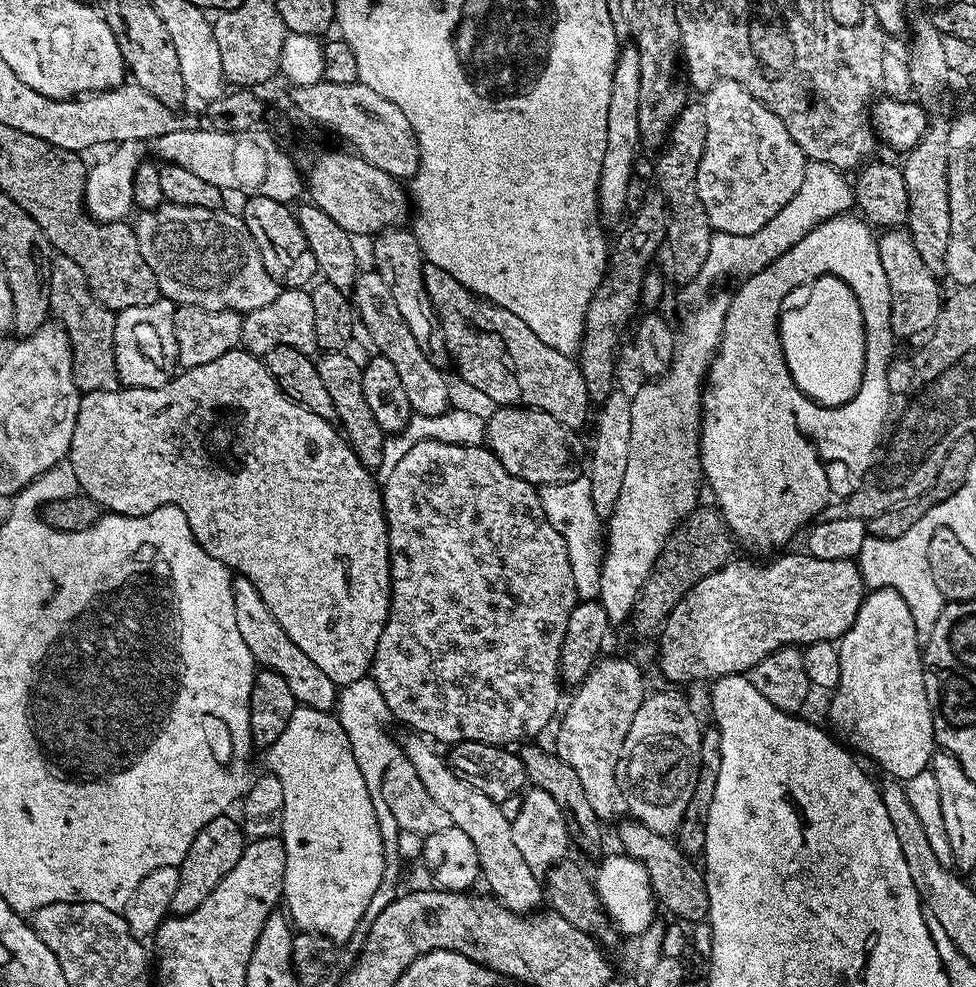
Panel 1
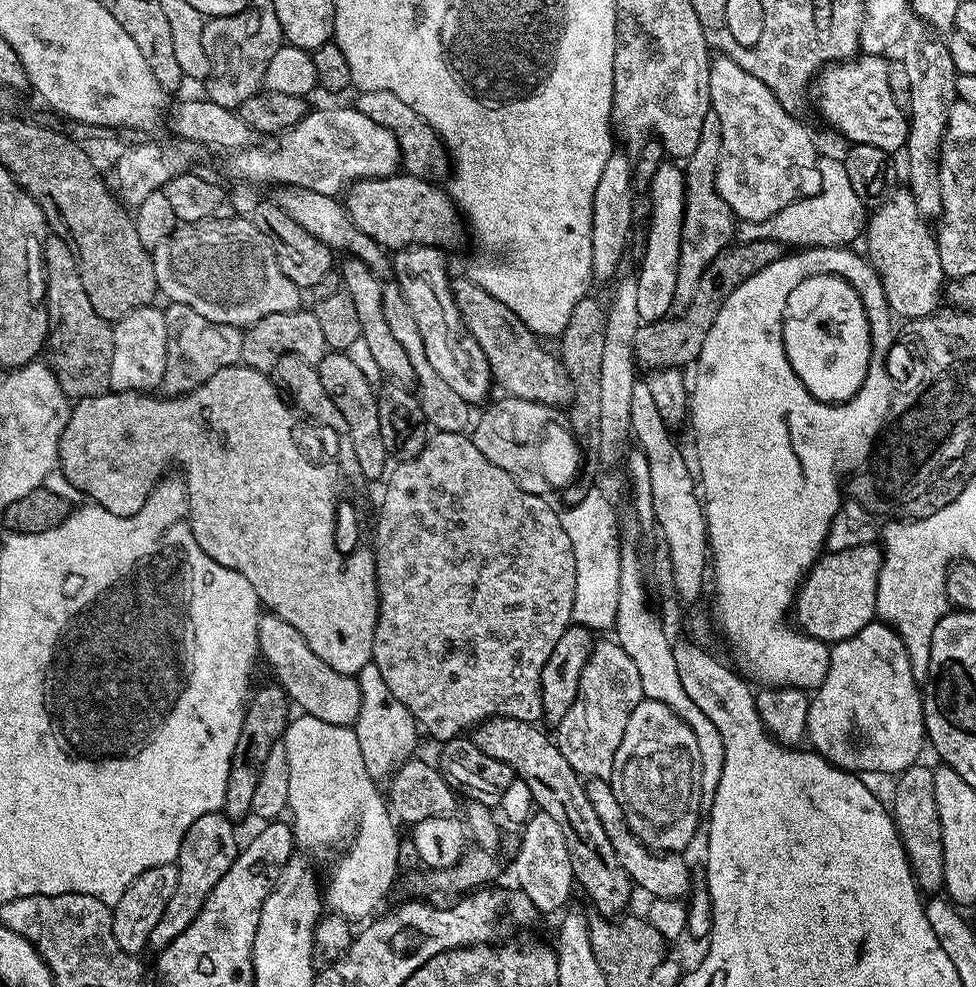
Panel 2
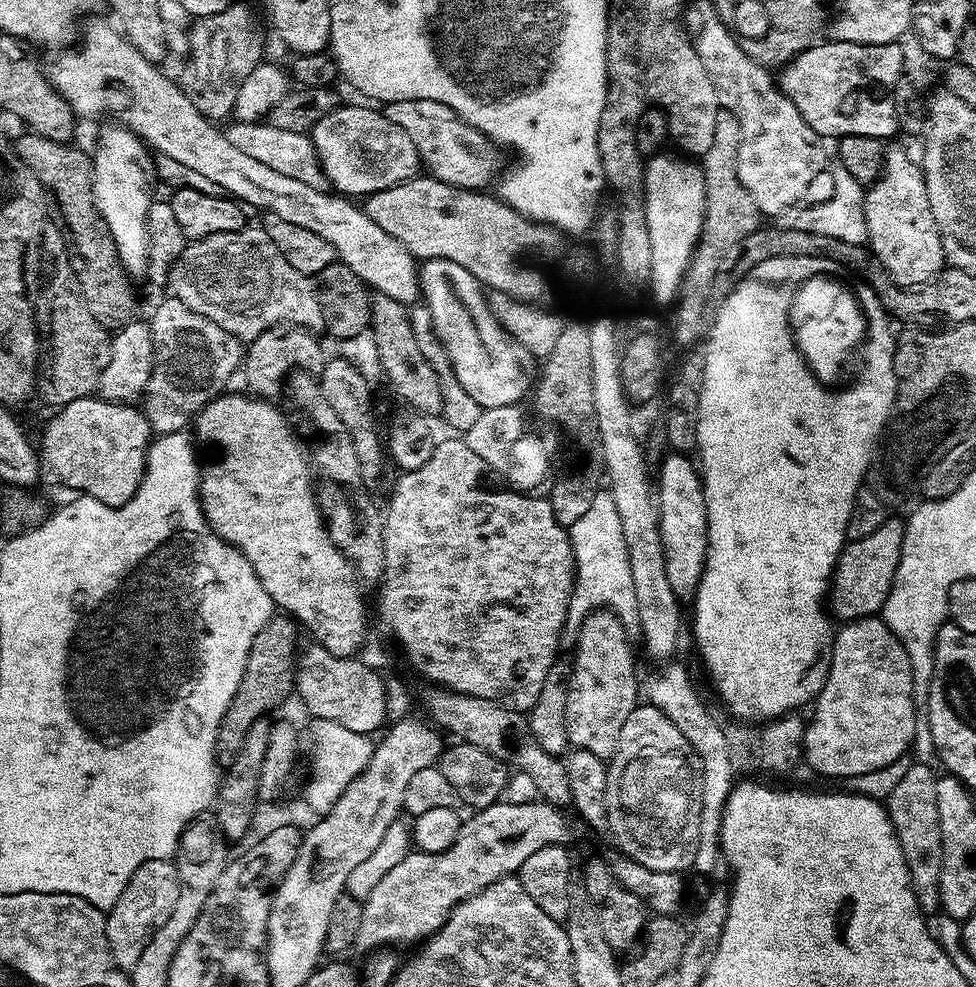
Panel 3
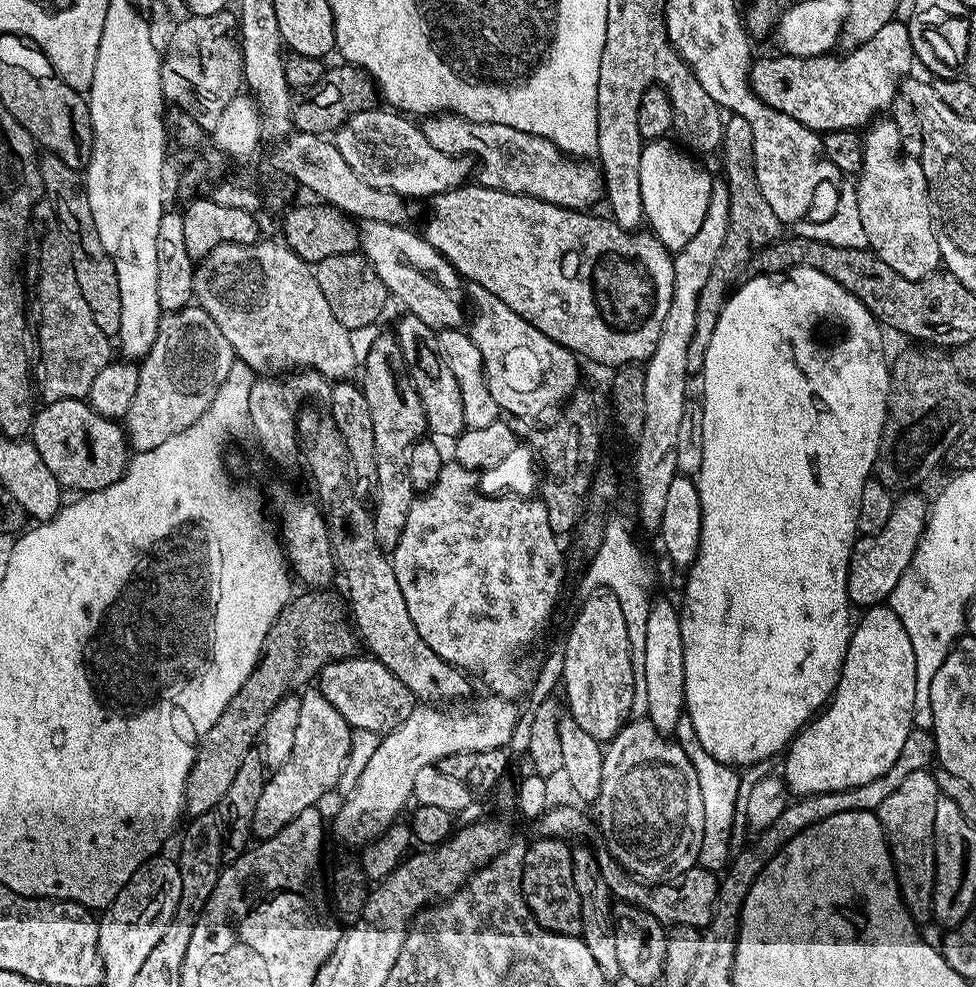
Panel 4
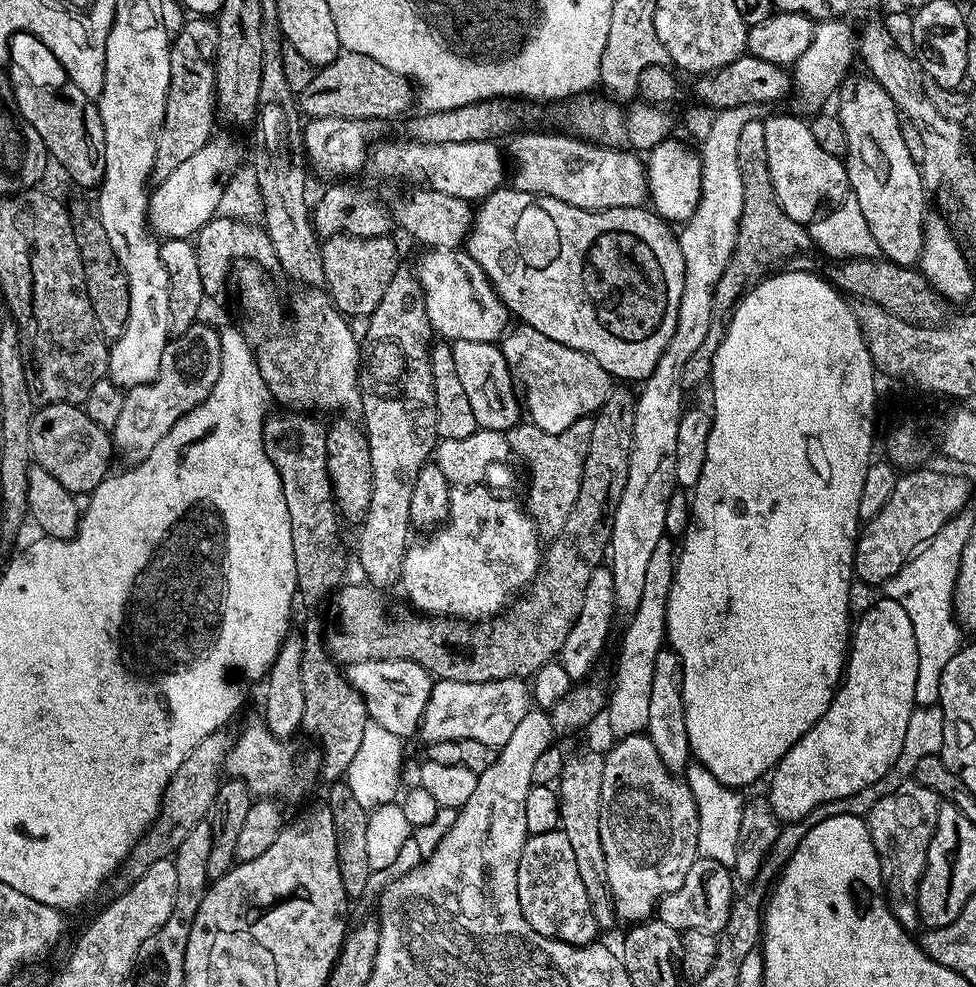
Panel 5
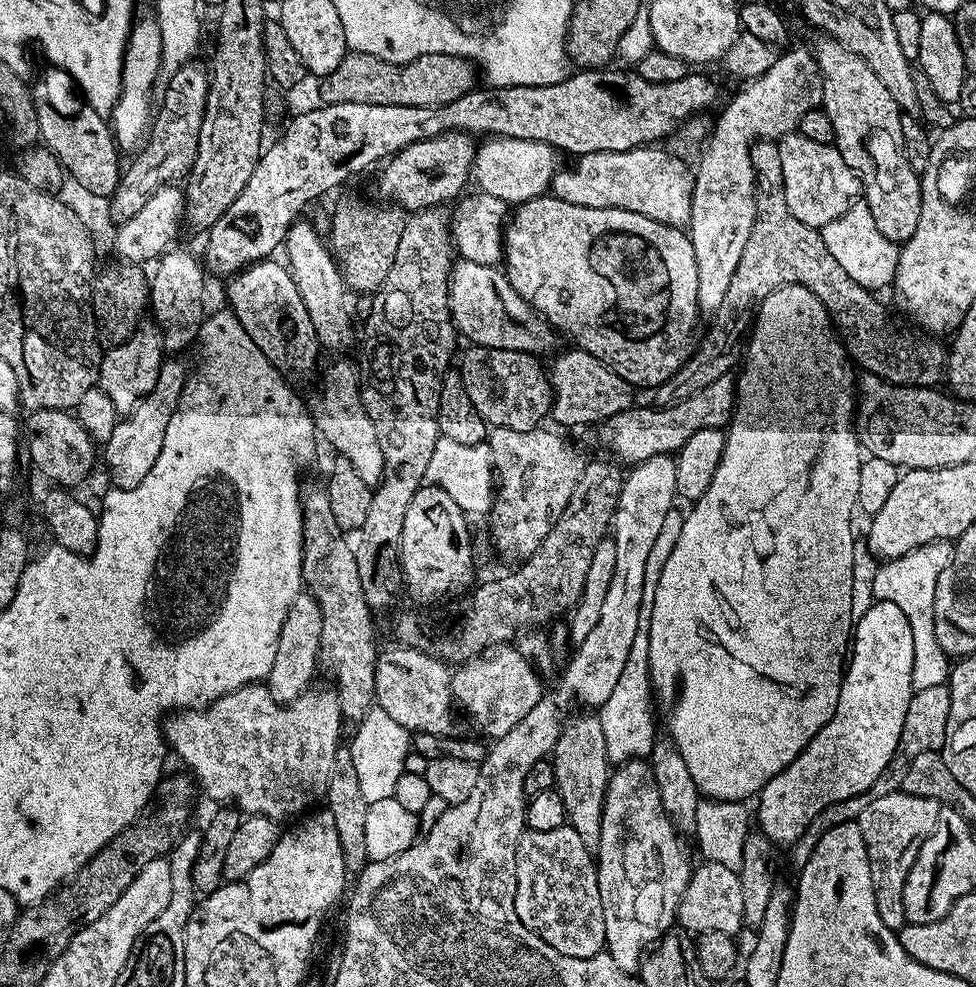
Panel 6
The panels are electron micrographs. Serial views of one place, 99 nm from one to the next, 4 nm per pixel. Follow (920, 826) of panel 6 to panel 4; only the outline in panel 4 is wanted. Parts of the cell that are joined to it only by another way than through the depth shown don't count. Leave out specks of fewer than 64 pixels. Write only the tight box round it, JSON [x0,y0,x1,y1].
[876,771,940,926]

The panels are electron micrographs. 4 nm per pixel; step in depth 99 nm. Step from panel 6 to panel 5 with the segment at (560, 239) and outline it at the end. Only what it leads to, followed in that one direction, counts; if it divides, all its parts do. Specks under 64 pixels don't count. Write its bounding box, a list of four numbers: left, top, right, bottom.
[466,186,684,381]

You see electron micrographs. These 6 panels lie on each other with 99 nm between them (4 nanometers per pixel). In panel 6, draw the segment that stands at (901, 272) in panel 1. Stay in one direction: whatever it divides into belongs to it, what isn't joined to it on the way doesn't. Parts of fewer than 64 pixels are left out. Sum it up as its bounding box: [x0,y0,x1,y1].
[814,34,922,246]

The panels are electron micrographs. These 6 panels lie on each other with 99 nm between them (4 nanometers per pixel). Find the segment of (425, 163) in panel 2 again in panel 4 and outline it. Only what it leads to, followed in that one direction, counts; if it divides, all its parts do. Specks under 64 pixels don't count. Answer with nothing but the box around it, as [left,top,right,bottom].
[422,112,604,210]

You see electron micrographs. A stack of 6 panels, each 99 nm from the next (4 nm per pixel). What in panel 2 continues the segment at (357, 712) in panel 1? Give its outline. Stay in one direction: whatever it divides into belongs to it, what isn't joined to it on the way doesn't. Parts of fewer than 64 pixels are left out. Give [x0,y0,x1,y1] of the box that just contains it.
[353,664,420,782]

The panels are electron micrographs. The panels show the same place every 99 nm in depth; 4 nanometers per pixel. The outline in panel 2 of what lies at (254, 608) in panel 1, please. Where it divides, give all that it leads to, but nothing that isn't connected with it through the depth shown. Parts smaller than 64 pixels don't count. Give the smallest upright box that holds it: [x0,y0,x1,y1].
[256,614,362,726]

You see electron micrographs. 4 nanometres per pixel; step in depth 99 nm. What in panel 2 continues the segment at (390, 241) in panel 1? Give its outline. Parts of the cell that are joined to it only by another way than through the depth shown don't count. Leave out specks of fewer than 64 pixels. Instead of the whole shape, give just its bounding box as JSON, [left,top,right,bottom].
[390,244,493,406]

